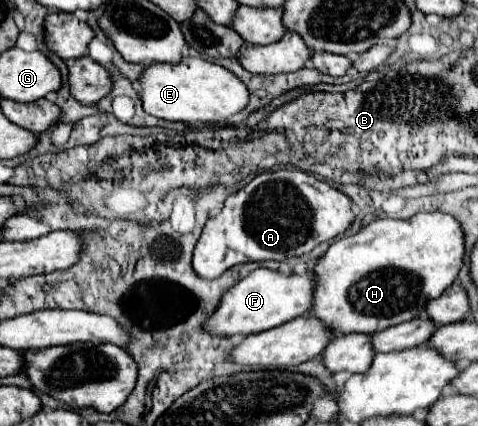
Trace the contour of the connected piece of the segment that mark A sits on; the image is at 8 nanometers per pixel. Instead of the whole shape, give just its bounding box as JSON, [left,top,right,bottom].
[192,169,352,279]

